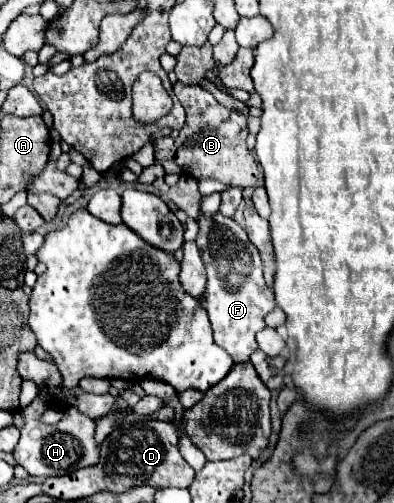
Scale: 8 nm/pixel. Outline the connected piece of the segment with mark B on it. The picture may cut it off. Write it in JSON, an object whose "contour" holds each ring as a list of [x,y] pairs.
{"contour":[[[174,83],[176,97],[186,109],[186,123],[176,139],[160,137],[156,141],[156,157],[158,159],[172,159],[182,171],[196,181],[200,179],[214,179],[234,187],[254,187],[260,175],[260,165],[246,149],[248,125],[246,113],[238,109],[228,109],[218,103],[218,99],[200,85],[184,85]]]}

